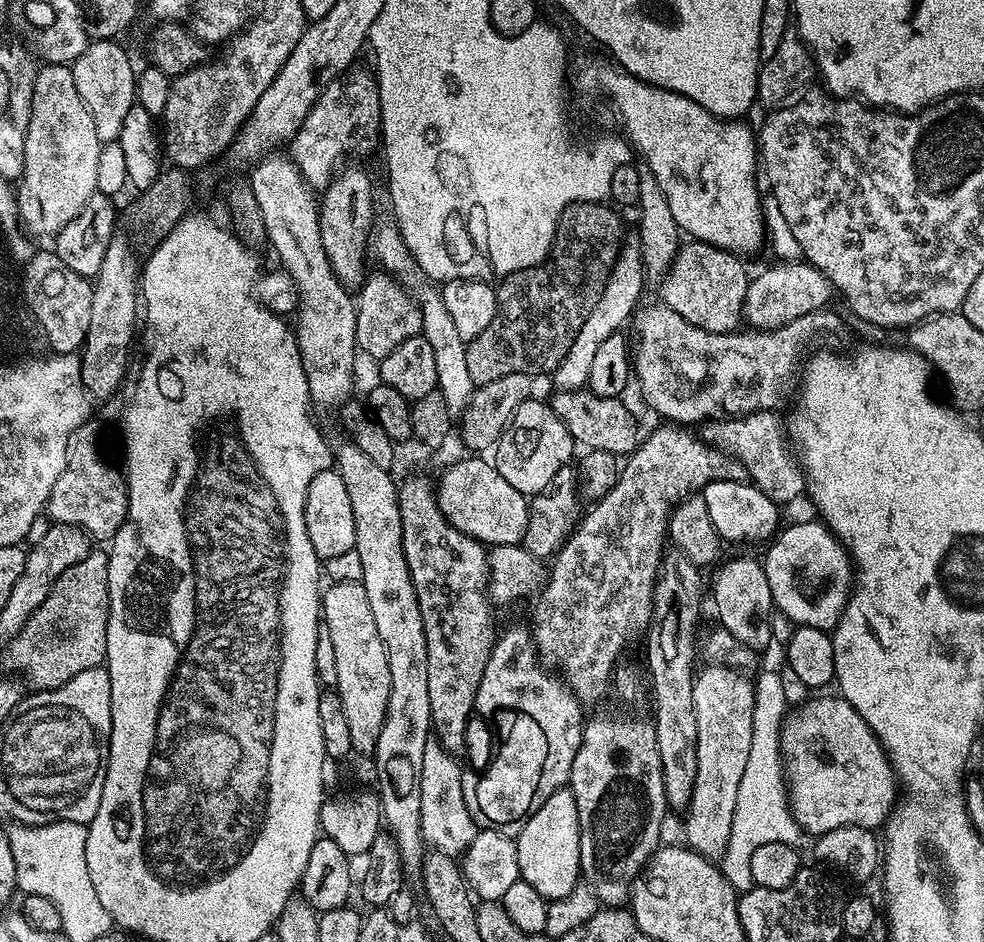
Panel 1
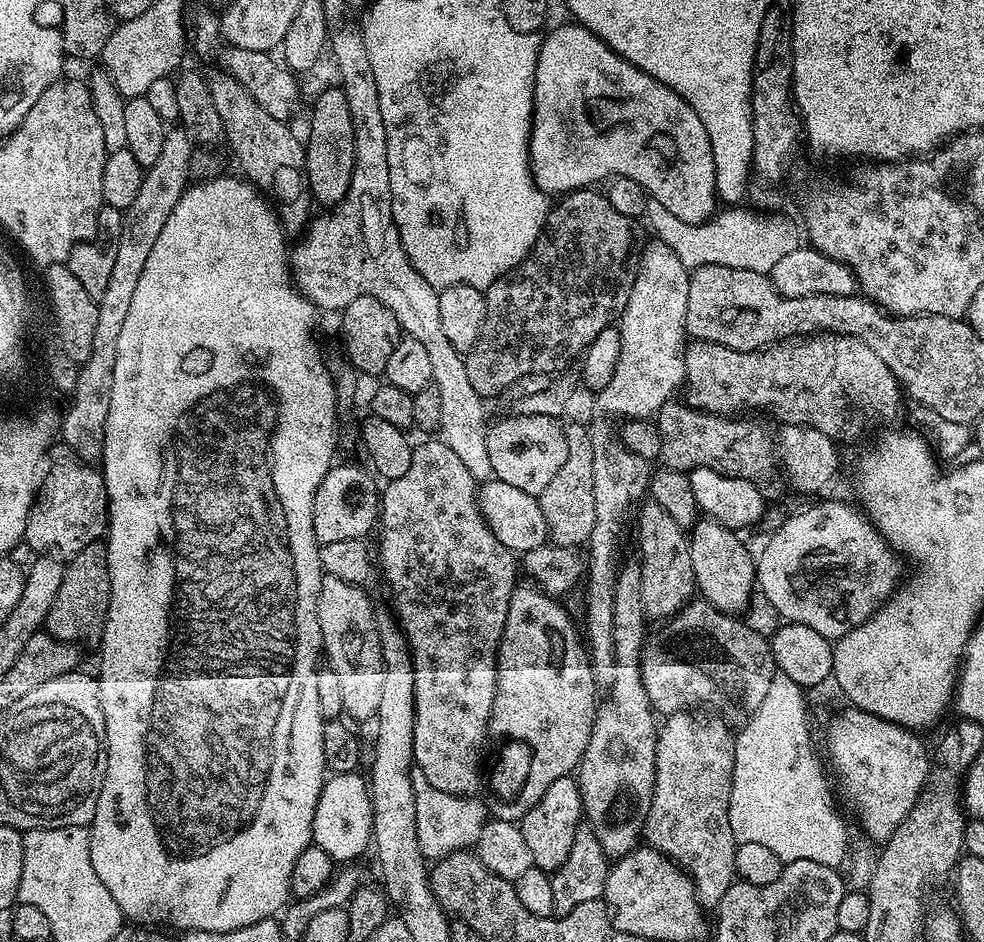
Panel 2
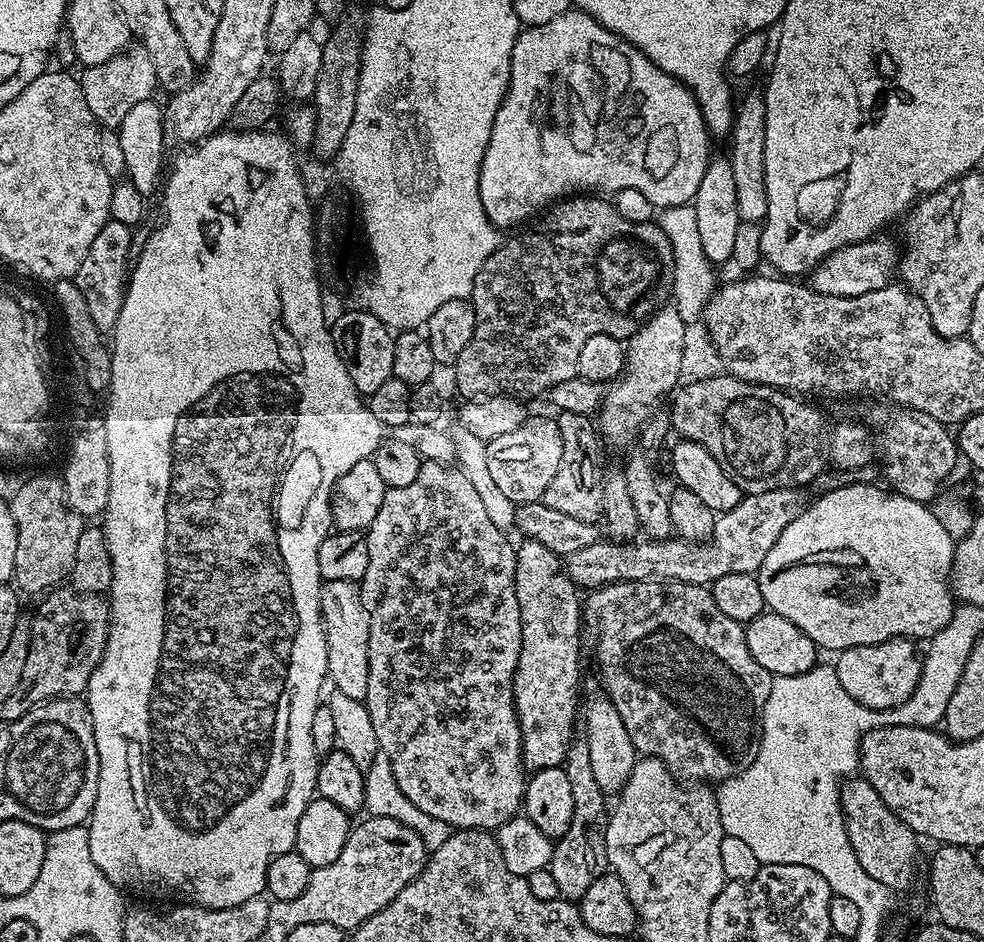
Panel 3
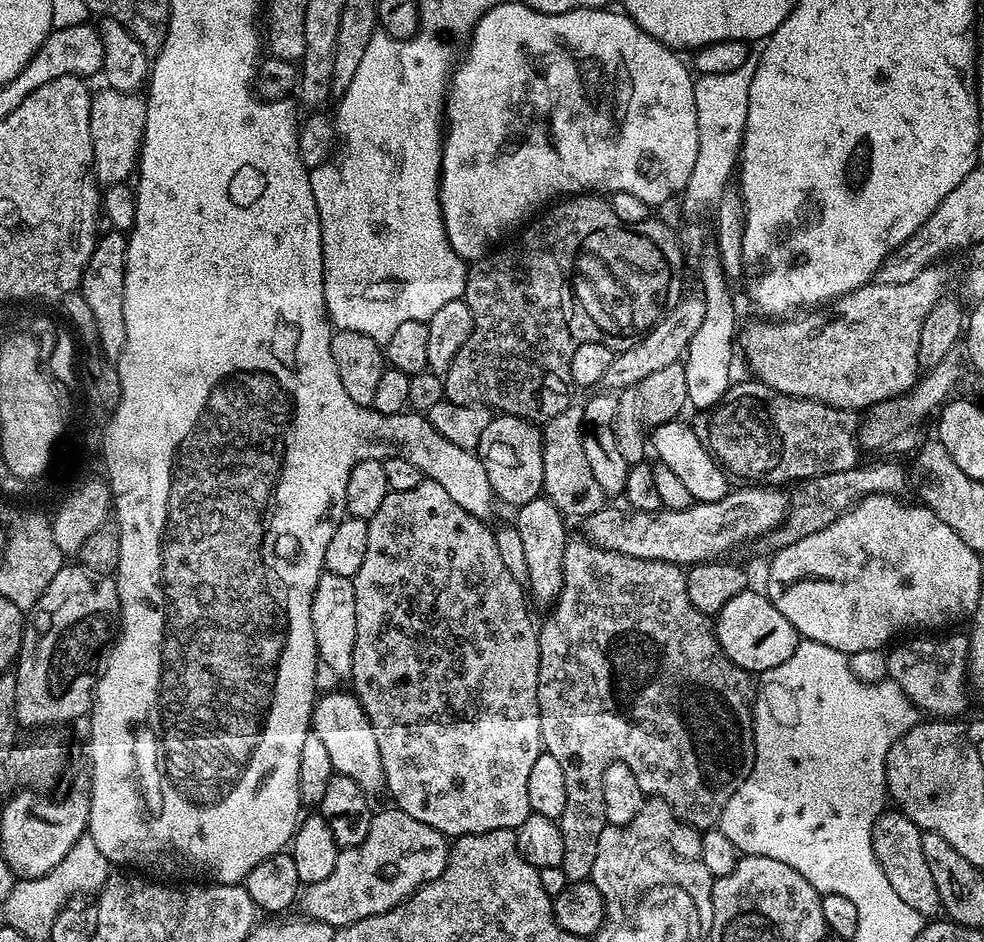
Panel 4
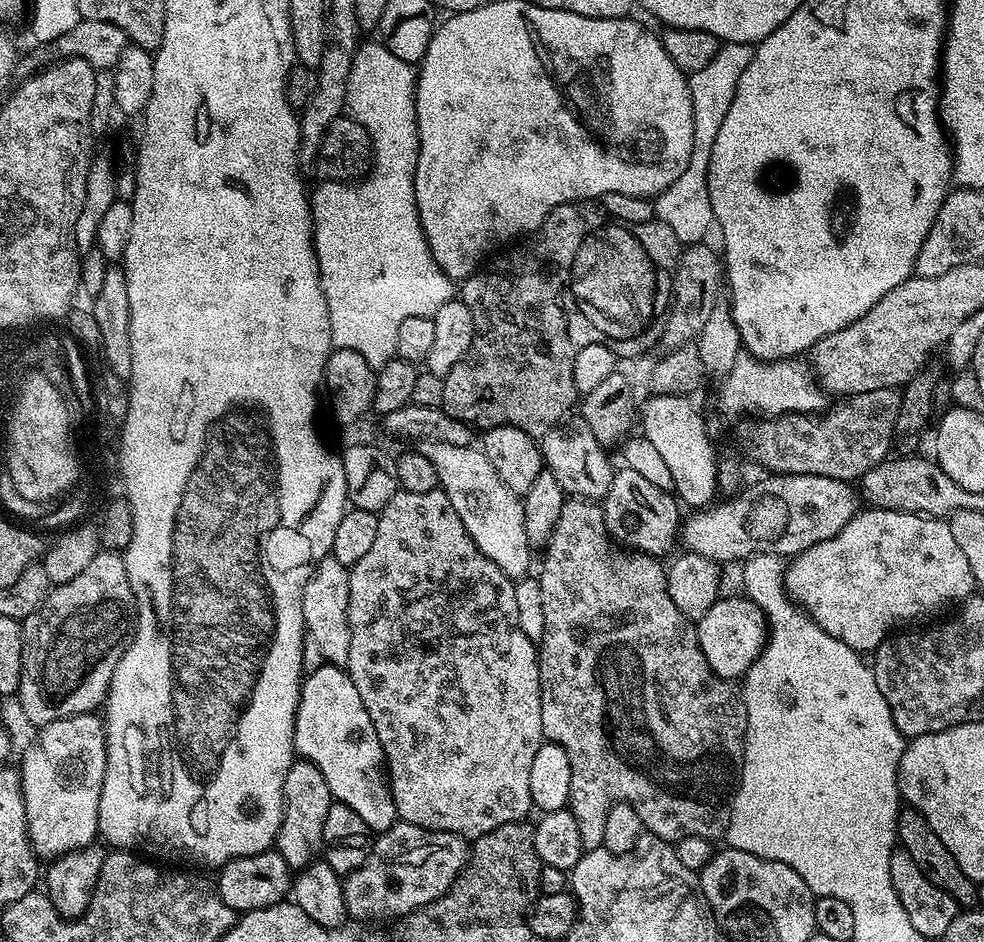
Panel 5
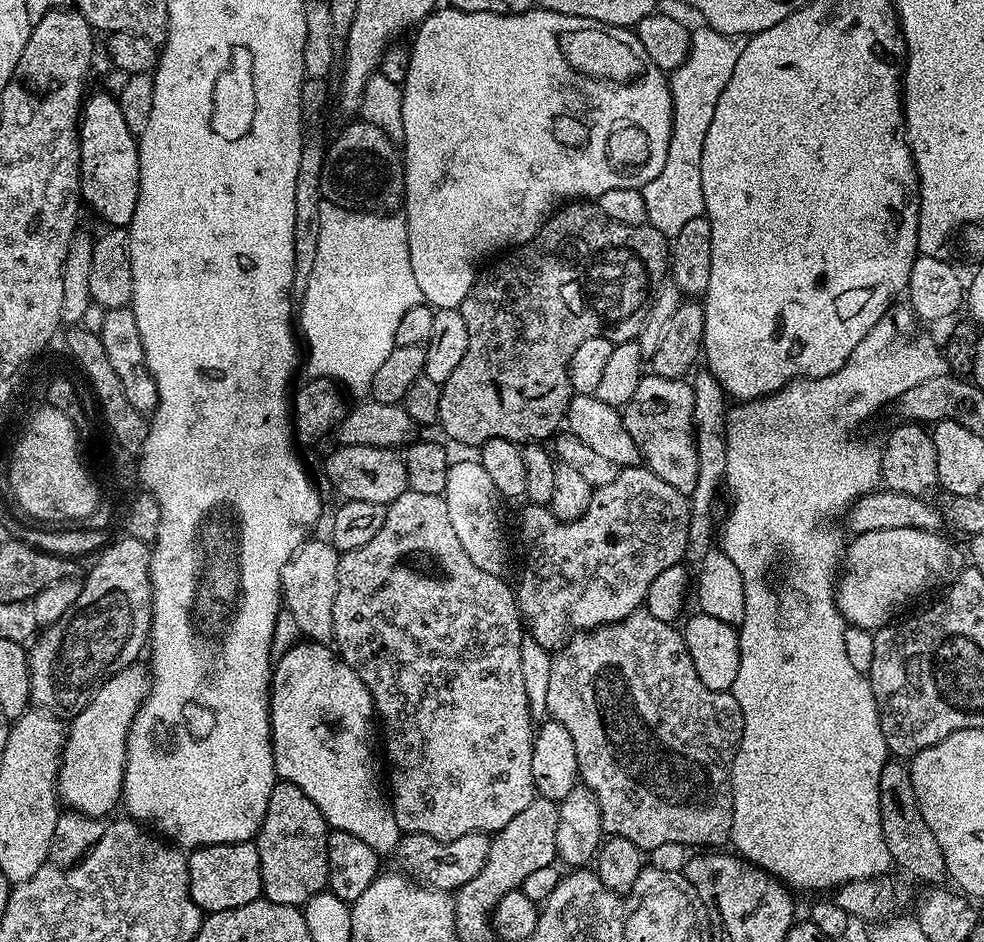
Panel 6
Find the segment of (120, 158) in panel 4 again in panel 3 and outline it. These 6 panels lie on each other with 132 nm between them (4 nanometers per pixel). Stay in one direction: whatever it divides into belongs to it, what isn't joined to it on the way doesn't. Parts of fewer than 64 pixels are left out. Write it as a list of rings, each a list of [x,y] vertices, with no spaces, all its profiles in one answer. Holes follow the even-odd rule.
[[[129,46],[114,58],[110,58],[110,62],[84,68],[81,73],[78,79],[86,94],[86,106],[90,106],[90,114],[94,114],[96,123],[105,129],[116,130],[122,118],[138,102],[152,99],[152,93],[158,87],[154,74],[154,62],[150,54],[146,54],[146,50],[139,46]]]

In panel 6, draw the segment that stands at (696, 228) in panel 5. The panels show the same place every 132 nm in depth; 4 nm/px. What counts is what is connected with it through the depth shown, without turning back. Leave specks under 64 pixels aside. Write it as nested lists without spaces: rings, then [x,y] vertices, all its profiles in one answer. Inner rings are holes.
[[[700,26],[692,32],[692,45],[686,62],[671,73],[672,86],[672,133],[670,150],[666,154],[666,166],[662,166],[658,178],[646,185],[642,191],[646,198],[648,223],[660,233],[673,238],[686,222],[704,216],[702,198],[702,142],[706,142],[706,130],[714,118],[714,106],[734,74],[734,66],[744,49],[745,37],[727,36],[718,30]]]

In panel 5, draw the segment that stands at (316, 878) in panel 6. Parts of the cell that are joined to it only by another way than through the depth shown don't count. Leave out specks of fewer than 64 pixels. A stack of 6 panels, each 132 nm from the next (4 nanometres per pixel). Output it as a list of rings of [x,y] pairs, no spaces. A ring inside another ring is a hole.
[[[293,759],[284,779],[284,813],[274,845],[274,851],[282,856],[290,869],[299,870],[317,859],[324,844],[326,810],[330,810],[333,802],[330,786],[326,786],[326,778],[322,778],[318,766],[308,760]]]

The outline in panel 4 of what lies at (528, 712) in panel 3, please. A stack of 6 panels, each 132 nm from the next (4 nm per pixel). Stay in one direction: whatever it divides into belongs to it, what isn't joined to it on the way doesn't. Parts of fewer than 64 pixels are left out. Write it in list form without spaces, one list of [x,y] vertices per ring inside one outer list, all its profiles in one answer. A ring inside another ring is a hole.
[[[543,494],[519,505],[515,512],[514,526],[518,530],[518,538],[522,538],[522,551],[526,554],[527,591],[533,601],[536,599],[540,604],[551,605],[562,590],[562,562],[570,539],[570,533],[564,529],[566,518]]]

